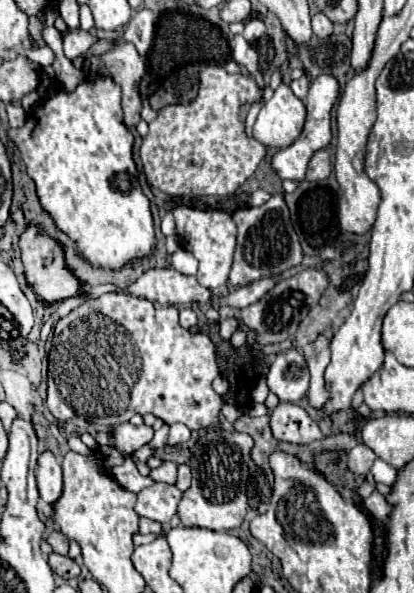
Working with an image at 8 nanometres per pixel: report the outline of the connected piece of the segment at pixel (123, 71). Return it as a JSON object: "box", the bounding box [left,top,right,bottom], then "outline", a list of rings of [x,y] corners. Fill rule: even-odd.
{"box":[90,42,144,128],"outline":[[[114,42],[114,48],[90,58],[90,80],[100,76],[110,76],[116,84],[122,86],[122,108],[128,128],[134,128],[140,122],[140,78],[144,76],[144,60],[134,48],[132,42]]]}

